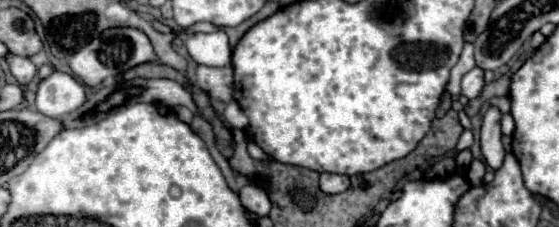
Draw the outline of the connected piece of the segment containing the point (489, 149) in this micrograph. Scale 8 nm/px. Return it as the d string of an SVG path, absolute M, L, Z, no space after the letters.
M490 105L490 109L484 115L482 129L480 129L482 157L484 157L484 163L494 171L502 165L504 155L506 155L506 149L502 143L502 133L500 133L500 117L502 117L500 111L494 105Z

